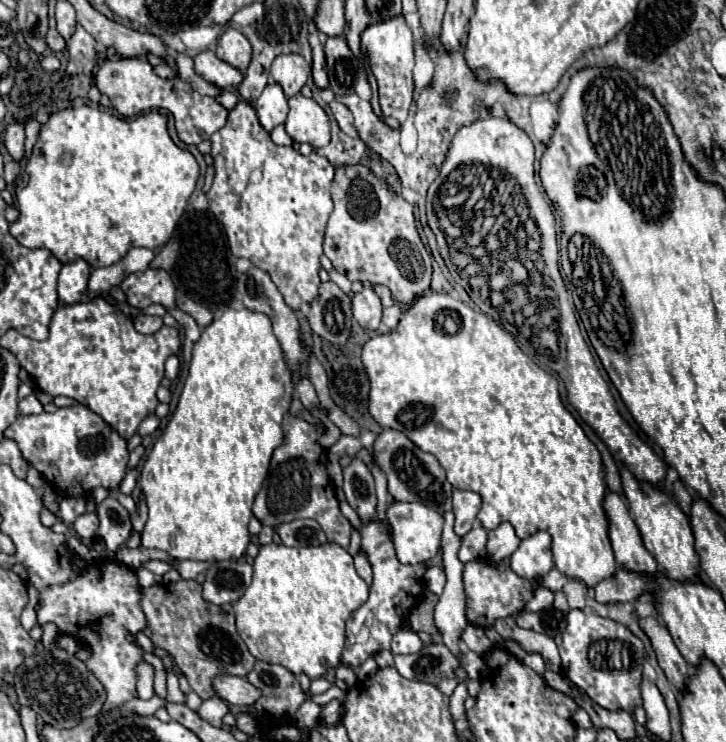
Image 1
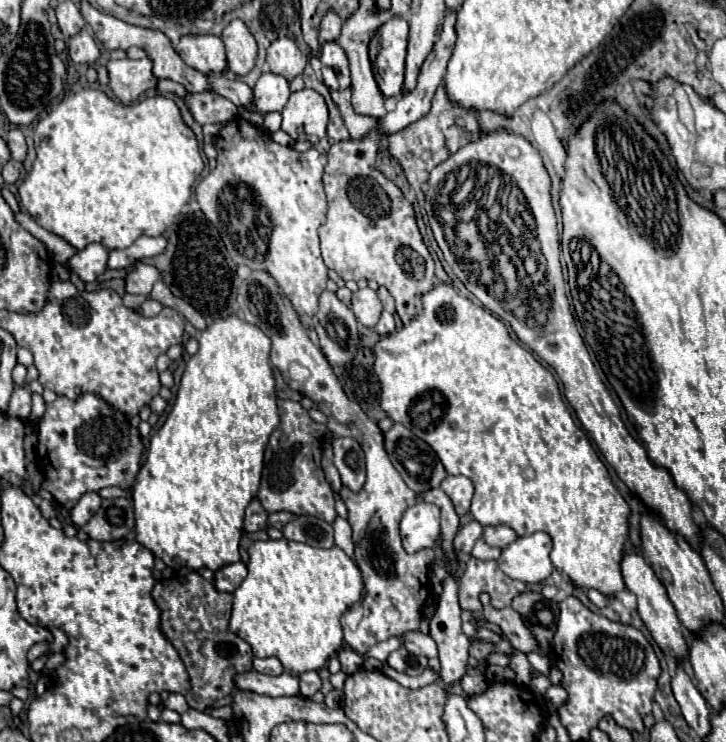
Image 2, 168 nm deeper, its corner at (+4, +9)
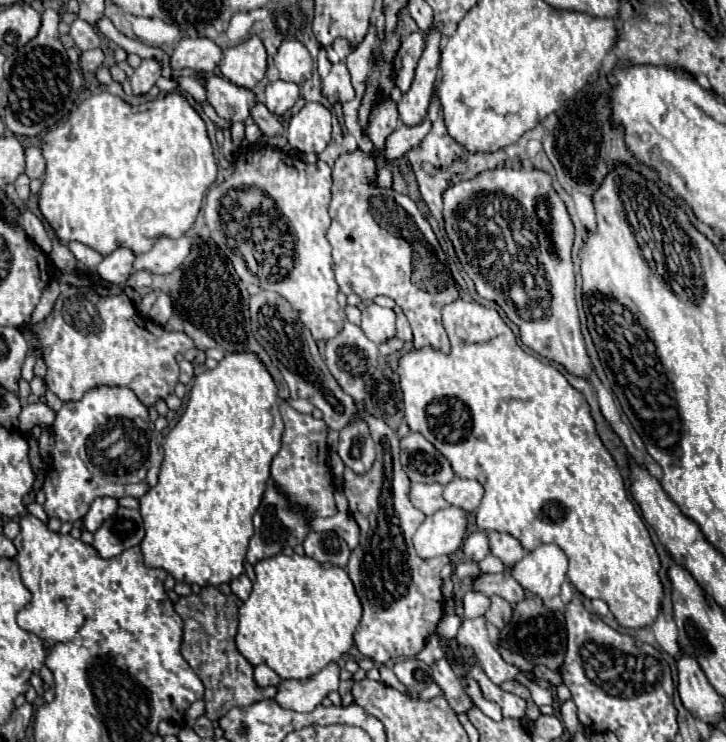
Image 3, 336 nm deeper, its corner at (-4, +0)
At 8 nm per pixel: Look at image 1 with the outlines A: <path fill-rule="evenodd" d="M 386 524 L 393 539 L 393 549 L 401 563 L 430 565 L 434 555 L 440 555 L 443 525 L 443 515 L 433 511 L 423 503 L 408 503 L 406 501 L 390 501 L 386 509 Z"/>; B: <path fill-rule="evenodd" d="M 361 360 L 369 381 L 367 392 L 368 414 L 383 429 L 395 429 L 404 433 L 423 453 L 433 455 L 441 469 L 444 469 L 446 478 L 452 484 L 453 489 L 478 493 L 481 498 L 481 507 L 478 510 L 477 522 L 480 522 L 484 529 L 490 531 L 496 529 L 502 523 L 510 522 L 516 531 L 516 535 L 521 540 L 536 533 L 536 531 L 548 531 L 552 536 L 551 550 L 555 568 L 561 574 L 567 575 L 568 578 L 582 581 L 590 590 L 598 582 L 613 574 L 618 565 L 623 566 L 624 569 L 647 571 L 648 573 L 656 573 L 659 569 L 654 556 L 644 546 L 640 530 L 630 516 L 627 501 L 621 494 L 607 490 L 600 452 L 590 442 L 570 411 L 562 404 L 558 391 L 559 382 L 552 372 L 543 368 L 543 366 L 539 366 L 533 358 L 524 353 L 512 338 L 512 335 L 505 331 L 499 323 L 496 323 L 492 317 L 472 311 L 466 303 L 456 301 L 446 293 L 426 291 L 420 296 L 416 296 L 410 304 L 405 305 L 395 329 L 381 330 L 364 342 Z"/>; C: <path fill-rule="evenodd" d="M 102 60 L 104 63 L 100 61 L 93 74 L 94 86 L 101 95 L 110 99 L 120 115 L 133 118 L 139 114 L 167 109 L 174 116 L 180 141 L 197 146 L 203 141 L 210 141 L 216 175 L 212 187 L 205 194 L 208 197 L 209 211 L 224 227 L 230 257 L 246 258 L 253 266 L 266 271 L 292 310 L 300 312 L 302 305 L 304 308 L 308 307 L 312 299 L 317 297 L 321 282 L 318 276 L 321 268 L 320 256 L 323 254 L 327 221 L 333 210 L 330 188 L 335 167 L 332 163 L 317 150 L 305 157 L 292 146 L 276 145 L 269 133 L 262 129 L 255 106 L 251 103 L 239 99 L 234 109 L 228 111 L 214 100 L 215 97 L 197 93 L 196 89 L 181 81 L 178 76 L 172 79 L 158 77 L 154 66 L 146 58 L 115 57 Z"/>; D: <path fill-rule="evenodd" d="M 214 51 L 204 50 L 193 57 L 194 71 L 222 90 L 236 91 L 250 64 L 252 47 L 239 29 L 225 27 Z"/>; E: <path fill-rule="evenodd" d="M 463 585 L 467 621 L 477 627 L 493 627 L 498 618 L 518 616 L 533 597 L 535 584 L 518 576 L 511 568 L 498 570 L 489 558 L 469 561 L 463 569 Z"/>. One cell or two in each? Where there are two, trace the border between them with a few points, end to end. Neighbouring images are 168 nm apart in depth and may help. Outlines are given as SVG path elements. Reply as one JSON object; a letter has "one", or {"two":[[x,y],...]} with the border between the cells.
{"A":"one","B":{"two":[[607,490],[602,499],[602,508],[607,522],[607,536],[615,561],[618,564]]},"C":{"two":[[228,111],[224,124],[209,139]]},"D":{"two":[[215,50],[214,53],[219,58],[232,64],[244,73]]},"E":"one"}

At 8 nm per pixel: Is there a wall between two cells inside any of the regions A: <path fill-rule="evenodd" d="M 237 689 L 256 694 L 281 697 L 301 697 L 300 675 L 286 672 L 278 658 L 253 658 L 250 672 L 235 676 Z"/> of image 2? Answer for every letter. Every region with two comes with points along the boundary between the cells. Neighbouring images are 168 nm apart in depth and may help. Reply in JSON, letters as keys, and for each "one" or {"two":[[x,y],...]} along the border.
{"A":{"two":[[253,669],[269,675],[276,675],[284,671]]}}

